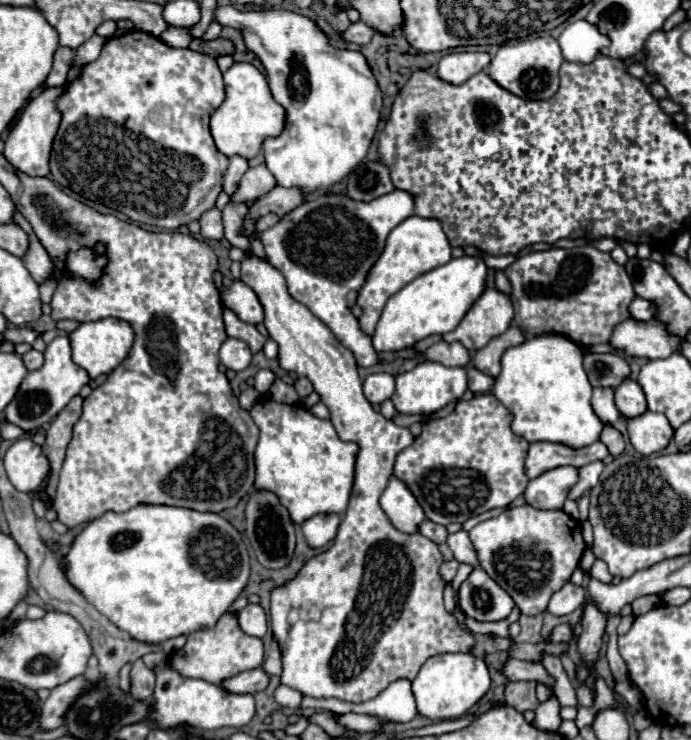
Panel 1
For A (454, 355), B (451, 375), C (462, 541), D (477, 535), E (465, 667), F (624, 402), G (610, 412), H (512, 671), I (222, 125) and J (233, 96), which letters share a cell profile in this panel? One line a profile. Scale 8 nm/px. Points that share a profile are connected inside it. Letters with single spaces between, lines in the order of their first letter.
A
B
C
D
E
F
G
H
I J

